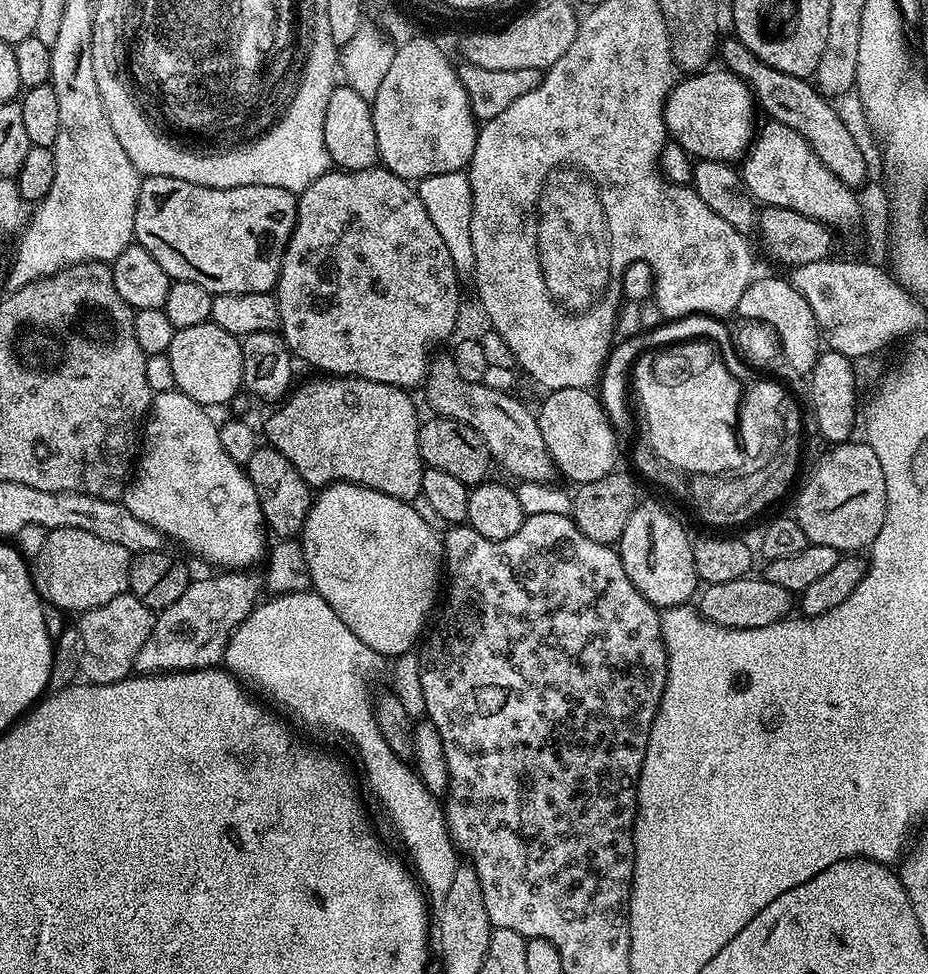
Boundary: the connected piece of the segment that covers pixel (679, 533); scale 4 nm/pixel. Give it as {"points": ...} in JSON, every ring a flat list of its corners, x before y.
{"points":[[637,503,630,514,630,522,626,522,626,530,622,530,622,538,618,542,622,566,638,594,658,610,687,604,697,595,698,577,692,541,693,537,688,536,687,530,660,504]]}

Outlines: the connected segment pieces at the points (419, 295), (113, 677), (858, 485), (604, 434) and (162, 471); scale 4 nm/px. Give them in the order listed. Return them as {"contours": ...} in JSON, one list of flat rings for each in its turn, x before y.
{"contours":[[[383,166,375,168,367,168,366,170,358,170,357,172,346,172,343,170,330,170,326,174,322,174,322,178,318,178,314,182,310,182,310,186,306,186,304,192,299,193,296,202,296,224,292,228,292,236,288,239,288,245,284,247,284,261,280,267,280,276,276,279,274,295,278,302,278,310,280,311,280,327,279,335,284,337,284,343,288,346,288,351,292,353,297,361,305,360,308,364,313,364,316,368,321,368,321,373,331,374,332,376,350,376,370,382,382,382,383,384,393,384,395,388,405,390,413,390,425,383,428,378,428,366,434,359,436,347,443,340,451,341,453,339,452,331,456,328,456,323,460,320,460,280,461,277,456,271,453,260,450,259,450,249,447,248,446,242,442,242,442,234,438,234,438,229,434,227,434,222,430,222,430,214,426,214,426,206,422,206,422,198,419,191,409,181,403,180,398,174,394,174,390,169]],[[130,594,110,598,106,606,79,613,80,672,89,684,113,684,133,675,135,658,151,636,156,617,151,608]],[[849,442,846,444,837,444,829,447,828,453,821,458,816,464,816,469,808,476,808,481,800,488,800,493,796,496,796,512,794,511,794,519,798,522,798,526,802,526,802,534,806,534,808,543,817,544,818,546,834,546,834,550,838,550,841,554,856,554,864,548,867,549,878,534,878,530,882,530,882,522,886,514,886,478,882,478,882,462,878,462,878,454,874,454,874,450,866,442]],[[567,388,557,392,548,392,545,400,538,407,536,421,542,430,542,442,546,442,546,450,556,464,556,471,562,477,573,480,573,485,579,486,586,482,598,482,598,478,606,478,617,467,616,431,610,426,608,415,604,413,604,406,599,395,587,388]],[[179,390,153,395,152,406,142,425,142,451,135,461,134,475,125,487,122,503,134,518,146,522,146,526,154,526,154,530,161,532,169,541,185,544,206,563,217,564,217,569,251,569,266,556,262,506,258,506,258,494,254,494,247,471,236,464,226,450,222,450,217,421,212,421,208,412,205,405,194,402,194,398]]]}

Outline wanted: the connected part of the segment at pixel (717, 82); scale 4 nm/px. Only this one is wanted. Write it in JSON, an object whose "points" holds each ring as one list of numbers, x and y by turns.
{"points":[[723,66,714,68,685,75,681,84,680,81,673,83,664,103,664,125,671,143,682,146,682,150,686,150,689,156,696,160,736,162,752,147,752,141,758,131,758,123,756,124,758,105,756,97,753,96,751,89,748,88,748,84,743,78,735,76,733,72,729,72]]}

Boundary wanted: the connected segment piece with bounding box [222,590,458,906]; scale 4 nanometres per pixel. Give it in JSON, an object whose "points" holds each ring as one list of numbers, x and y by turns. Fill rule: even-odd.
{"points":[[314,590,273,595,265,604,264,602,265,600,257,603,249,616,233,630,226,646,223,667,253,693,261,692,256,694,263,697,277,713,285,712,280,714,287,717,293,725,301,724,312,732,337,732,352,743,352,748,364,767,364,780,368,783,373,798,388,815,397,838,408,851,406,860,411,871,424,889,427,899,439,906,450,890,450,882,454,882,458,853,448,832,443,803,437,796,430,794,430,790,405,761,397,759,376,725,374,697,368,693,368,683,383,670,384,664,386,668,385,657,370,650,366,642,358,639,347,628,346,622,342,622,342,618,338,618,338,614,334,614,334,610,330,610,327,602]]}

